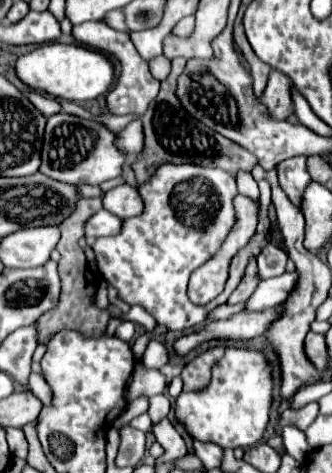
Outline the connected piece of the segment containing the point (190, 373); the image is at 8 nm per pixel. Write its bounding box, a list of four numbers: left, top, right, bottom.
[181,349,223,391]

